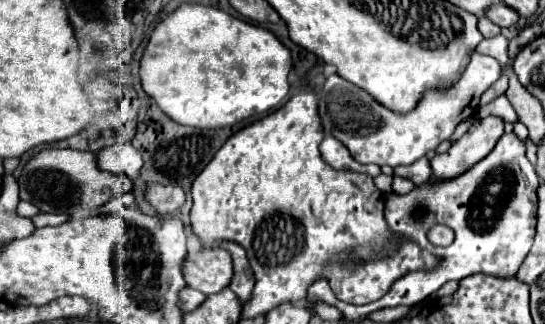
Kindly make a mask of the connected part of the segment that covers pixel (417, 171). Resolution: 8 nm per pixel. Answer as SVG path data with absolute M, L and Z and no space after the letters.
M419 158L419 162L413 162L411 166L397 166L397 168L393 168L393 174L401 176L401 178L409 178L415 186L421 186L431 176L429 160L427 158Z

